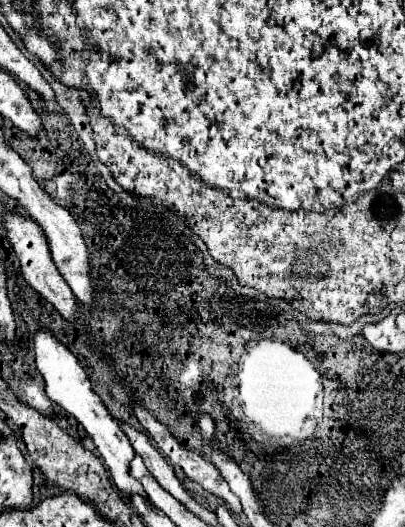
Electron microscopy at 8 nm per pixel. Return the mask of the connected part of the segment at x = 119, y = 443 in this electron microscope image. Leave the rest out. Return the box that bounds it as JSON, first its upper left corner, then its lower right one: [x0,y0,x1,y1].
[33,328,147,498]

